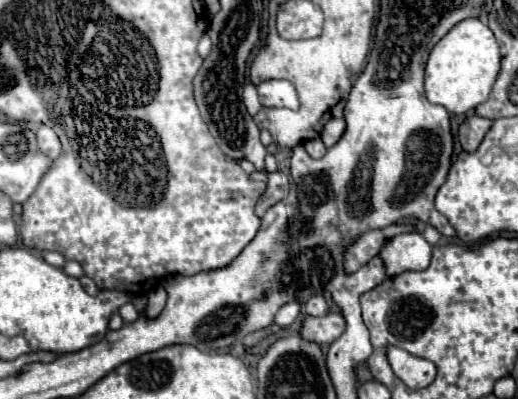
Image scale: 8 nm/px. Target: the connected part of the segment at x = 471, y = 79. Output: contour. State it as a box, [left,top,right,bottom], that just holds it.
[425,19,501,115]

